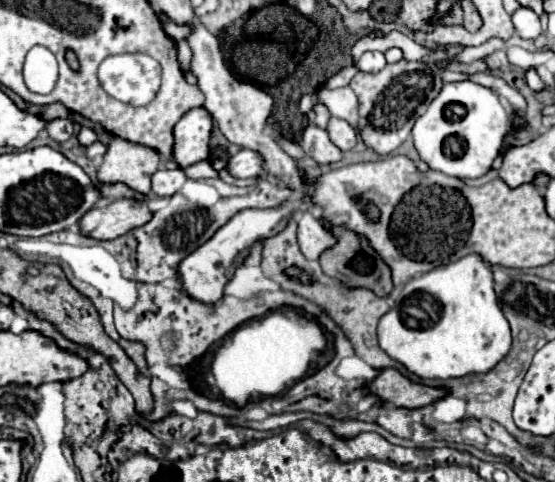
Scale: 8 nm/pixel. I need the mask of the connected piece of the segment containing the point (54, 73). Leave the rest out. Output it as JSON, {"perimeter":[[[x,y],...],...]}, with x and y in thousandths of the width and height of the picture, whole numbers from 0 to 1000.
{"perimeter":[[[58,98],[43,127],[43,172],[61,193],[90,193],[105,164],[105,127],[83,98]]]}

